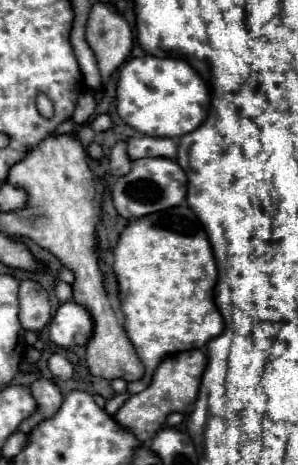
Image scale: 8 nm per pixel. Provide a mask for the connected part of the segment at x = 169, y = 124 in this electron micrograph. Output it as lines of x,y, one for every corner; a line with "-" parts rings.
132,58
120,68
116,90
118,116
144,136
184,136
206,118
208,88
192,66
180,58

